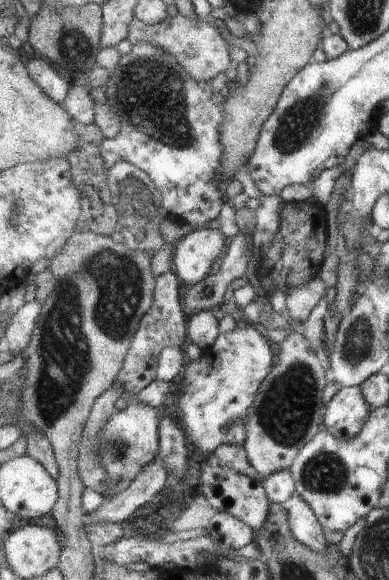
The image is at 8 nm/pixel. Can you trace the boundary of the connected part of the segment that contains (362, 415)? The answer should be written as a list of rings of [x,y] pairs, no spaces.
[[[361,385],[343,387],[328,403],[326,428],[339,438],[357,438],[367,428],[371,411]]]

